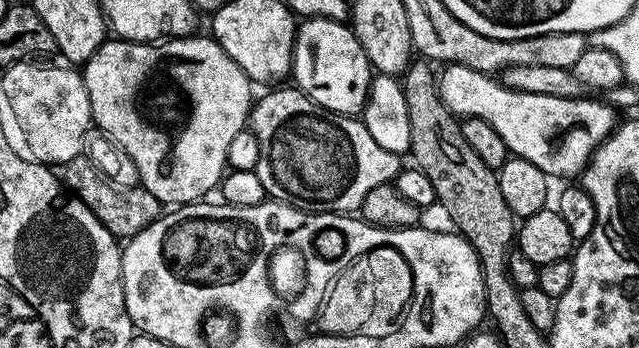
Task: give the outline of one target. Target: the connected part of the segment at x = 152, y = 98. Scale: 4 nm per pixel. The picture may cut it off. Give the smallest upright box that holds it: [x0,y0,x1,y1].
[83,37,255,205]

